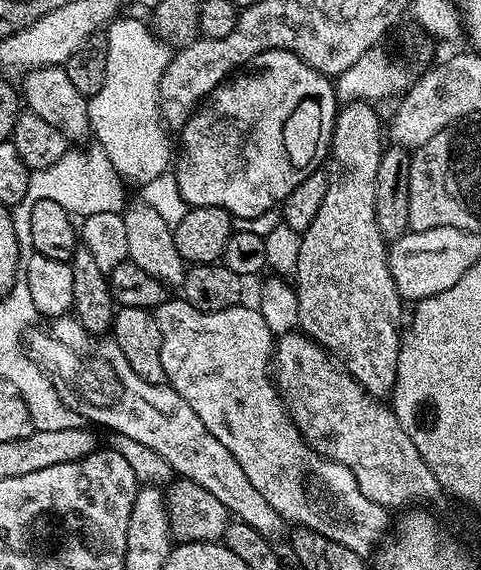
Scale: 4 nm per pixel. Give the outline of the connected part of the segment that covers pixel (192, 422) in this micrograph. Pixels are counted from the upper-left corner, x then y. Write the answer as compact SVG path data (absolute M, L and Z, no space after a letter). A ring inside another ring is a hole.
M54 317L49 320L47 327L35 326L28 335L28 354L39 367L45 371L52 381L60 401L68 409L72 409L77 415L81 415L83 420L99 423L102 427L107 427L110 431L119 431L126 439L131 439L134 443L139 443L142 447L151 447L168 466L175 472L175 476L196 481L196 485L204 485L208 493L213 493L229 509L231 516L235 520L252 525L256 533L267 537L275 537L284 528L284 521L264 501L262 494L248 481L244 474L244 469L240 469L240 461L204 429L204 421L192 413L192 405L180 397L166 383L149 383L144 381L144 377L139 377L128 365L124 353L120 353L120 345L114 342L113 338L93 335L88 333L88 329L76 317Z

